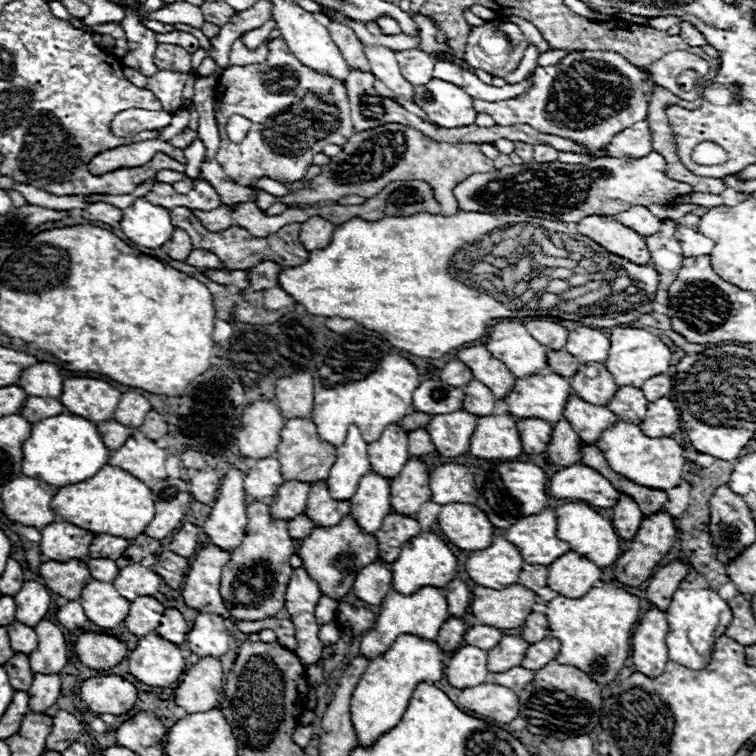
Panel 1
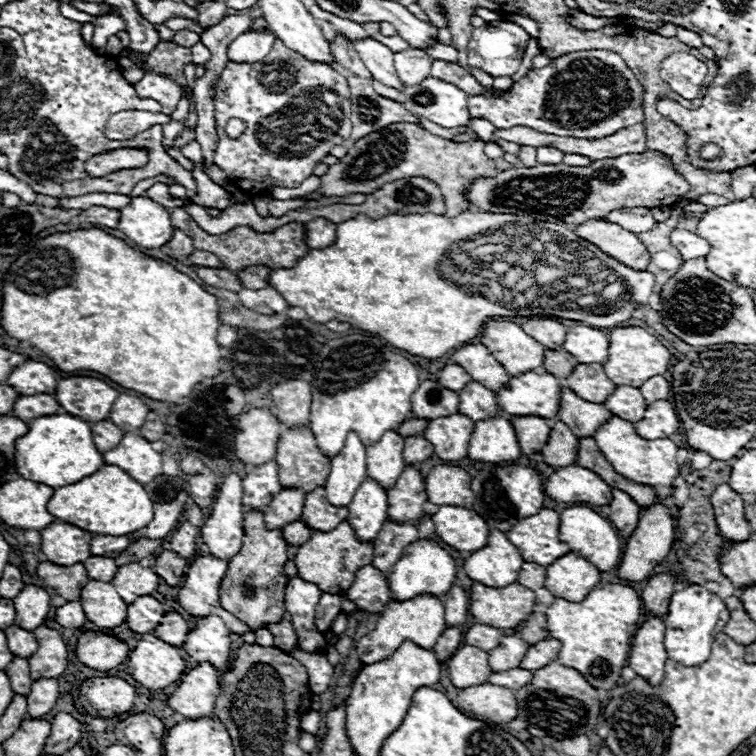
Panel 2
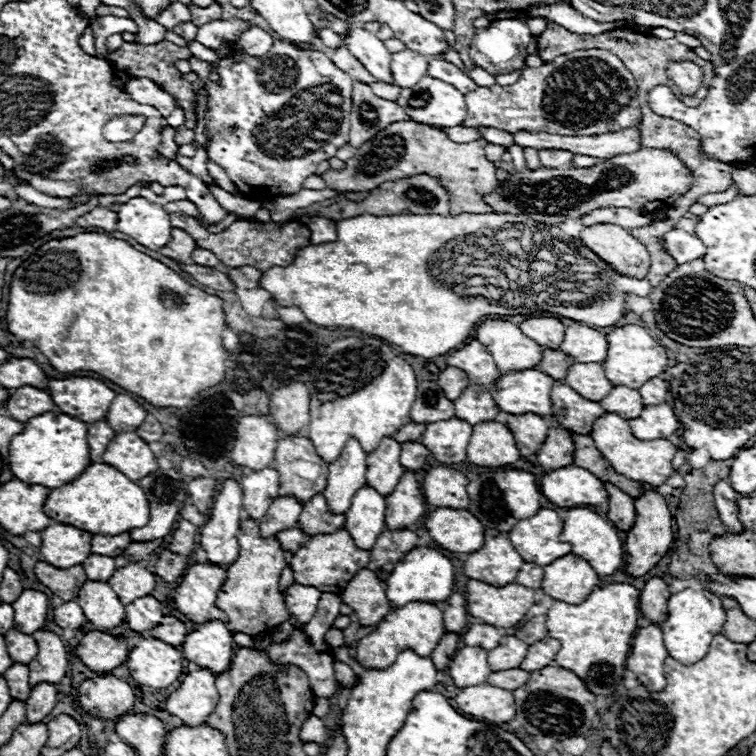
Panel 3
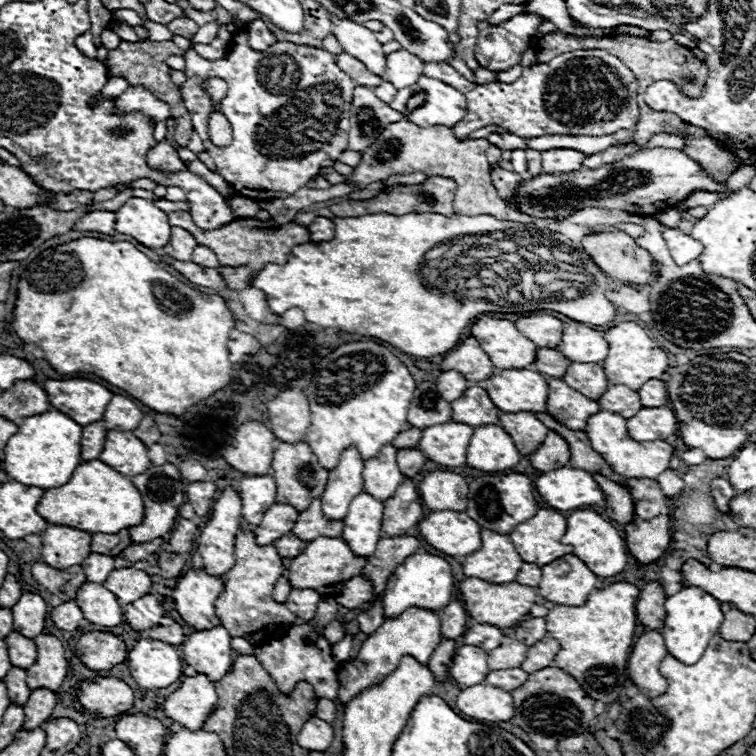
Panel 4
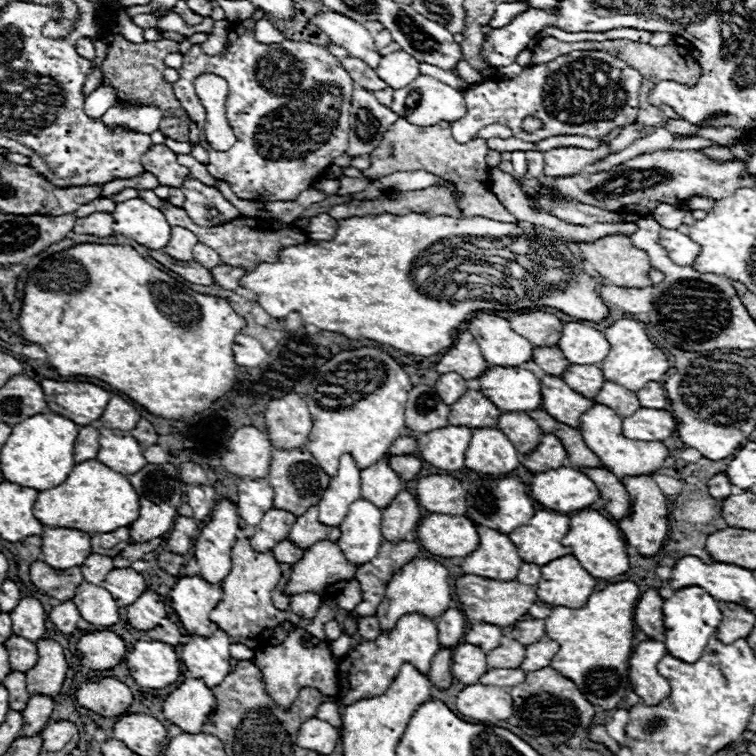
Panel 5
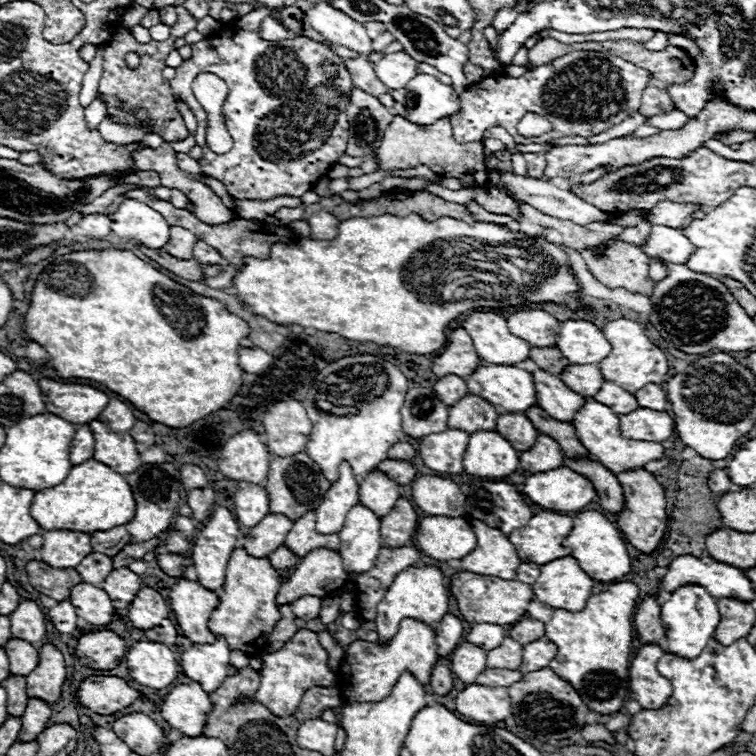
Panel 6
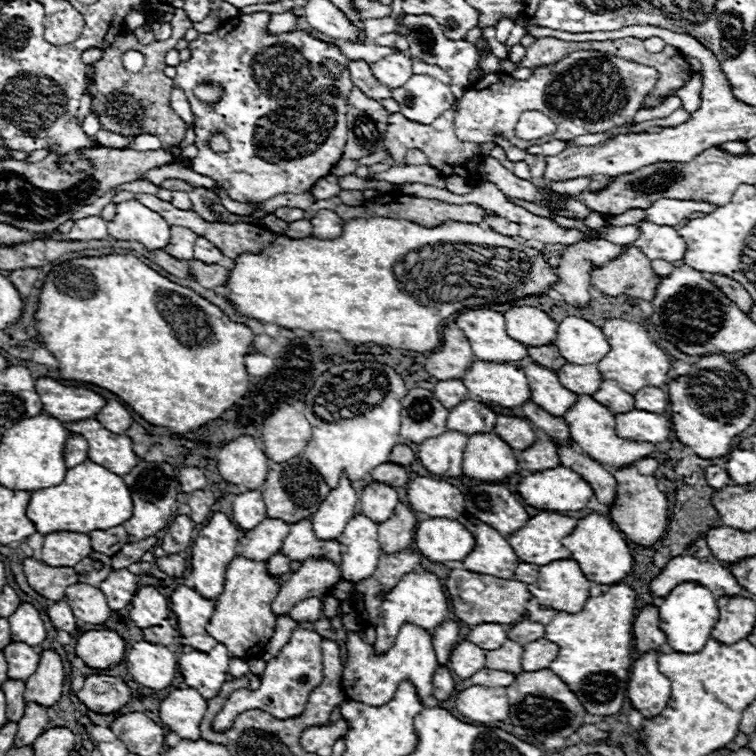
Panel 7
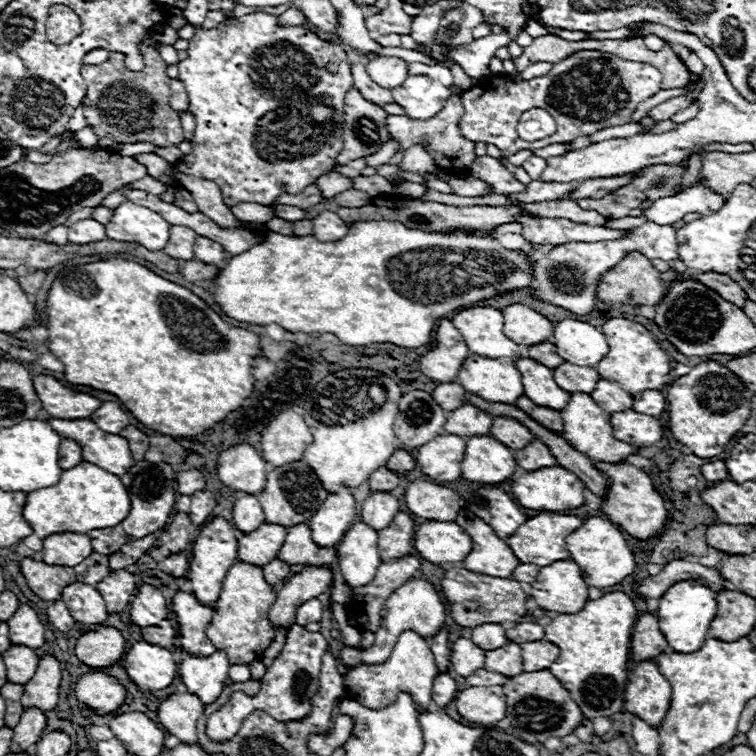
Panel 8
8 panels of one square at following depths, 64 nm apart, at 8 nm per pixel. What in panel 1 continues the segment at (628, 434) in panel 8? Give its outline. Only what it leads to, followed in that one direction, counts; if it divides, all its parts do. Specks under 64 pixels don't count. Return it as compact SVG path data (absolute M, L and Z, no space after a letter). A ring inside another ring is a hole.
M658 398L648 404L648 412L644 424L640 424L642 432L652 438L672 436L680 428L680 414L670 398Z

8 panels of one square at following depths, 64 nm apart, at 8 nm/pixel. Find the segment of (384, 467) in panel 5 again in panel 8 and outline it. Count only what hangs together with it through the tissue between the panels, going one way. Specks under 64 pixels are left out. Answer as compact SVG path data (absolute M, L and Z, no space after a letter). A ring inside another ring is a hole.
M370 492L362 502L362 520L372 528L386 528L398 510L400 502L392 492Z

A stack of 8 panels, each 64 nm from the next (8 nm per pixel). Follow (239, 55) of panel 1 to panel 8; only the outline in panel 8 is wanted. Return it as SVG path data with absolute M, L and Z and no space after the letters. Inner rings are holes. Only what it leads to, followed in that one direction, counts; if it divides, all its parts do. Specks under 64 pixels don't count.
M294 6L288 8L284 14L278 16L278 24L280 26L302 26L306 22L306 18L302 16L302 12L298 12Z

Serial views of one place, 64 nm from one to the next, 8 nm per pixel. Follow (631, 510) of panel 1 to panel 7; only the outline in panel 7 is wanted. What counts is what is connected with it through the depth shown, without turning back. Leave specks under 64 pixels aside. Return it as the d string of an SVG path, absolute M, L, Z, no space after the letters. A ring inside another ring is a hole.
M558 446L558 452L560 452L560 466L572 468L580 476L584 476L584 480L588 480L588 484L592 484L596 498L604 506L610 508L616 500L616 480L614 480L614 476L602 464L598 464L596 460L588 458L586 454L582 454L574 448Z

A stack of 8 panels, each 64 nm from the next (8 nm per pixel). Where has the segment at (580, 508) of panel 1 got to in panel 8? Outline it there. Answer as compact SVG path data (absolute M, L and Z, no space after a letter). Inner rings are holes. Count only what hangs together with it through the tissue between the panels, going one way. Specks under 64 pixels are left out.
M598 516L586 518L582 526L576 532L572 532L572 536L568 536L566 546L568 546L568 552L572 554L572 560L580 566L580 572L588 586L608 588L622 582L626 576L634 572L634 566L636 566L634 554L628 548L624 534L610 520L604 520Z

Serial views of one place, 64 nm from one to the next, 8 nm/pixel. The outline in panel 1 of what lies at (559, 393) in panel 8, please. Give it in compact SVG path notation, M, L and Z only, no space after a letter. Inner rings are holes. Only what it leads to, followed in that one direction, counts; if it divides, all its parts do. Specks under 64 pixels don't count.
M574 394L568 398L564 416L568 418L568 422L572 422L584 444L596 444L602 432L618 422L618 416L606 406L588 404Z

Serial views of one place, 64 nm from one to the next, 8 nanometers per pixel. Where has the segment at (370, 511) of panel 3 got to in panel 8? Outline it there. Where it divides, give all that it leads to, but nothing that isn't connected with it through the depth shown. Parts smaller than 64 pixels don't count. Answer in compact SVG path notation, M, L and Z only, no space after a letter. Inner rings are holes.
M354 522L342 542L340 548L340 572L348 586L358 588L374 580L376 570L380 566L380 554L378 554L378 534L372 526L366 522Z

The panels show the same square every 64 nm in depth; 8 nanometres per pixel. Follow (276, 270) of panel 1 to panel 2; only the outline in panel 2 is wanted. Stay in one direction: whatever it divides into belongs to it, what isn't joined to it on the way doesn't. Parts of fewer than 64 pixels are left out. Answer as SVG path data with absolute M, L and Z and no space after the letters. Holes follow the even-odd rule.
M256 266L256 268L246 268L244 272L238 272L240 282L244 288L250 290L260 290L260 288L268 288L268 278L270 278L272 268L268 266Z

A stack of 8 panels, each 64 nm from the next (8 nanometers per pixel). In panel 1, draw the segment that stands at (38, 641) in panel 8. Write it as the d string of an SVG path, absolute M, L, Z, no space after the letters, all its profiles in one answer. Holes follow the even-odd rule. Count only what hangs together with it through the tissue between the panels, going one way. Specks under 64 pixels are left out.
M26 580L20 592L16 592L14 600L16 600L16 620L32 628L46 616L50 608L48 588L34 580Z

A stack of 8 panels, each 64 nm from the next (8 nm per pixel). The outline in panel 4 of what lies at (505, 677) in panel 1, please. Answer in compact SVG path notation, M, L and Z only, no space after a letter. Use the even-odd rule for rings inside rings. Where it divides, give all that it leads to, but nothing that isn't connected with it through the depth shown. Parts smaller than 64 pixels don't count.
M508 668L508 670L492 670L484 682L512 690L524 684L524 680L528 680L528 672L524 672L522 668Z

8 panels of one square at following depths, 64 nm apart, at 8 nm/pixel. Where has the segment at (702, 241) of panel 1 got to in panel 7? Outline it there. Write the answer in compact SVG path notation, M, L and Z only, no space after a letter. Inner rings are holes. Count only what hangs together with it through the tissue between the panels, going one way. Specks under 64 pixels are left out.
M642 224L642 236L632 242L636 248L640 248L650 260L666 260L666 262L682 262L686 254L686 242L672 226L660 226L660 224Z

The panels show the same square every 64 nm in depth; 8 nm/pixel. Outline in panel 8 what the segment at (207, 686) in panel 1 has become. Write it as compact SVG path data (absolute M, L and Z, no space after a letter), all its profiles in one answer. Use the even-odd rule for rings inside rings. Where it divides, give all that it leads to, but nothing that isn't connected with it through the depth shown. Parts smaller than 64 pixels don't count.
M184 692L184 694L172 694L168 696L160 708L158 708L158 718L160 724L174 734L180 742L194 744L198 742L196 736L196 722L204 714L204 704L198 696Z

